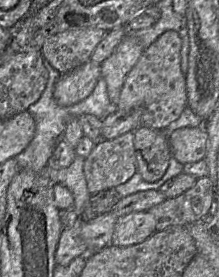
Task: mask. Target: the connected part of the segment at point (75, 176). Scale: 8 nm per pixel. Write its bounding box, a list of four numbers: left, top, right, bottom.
[39,155,90,213]

